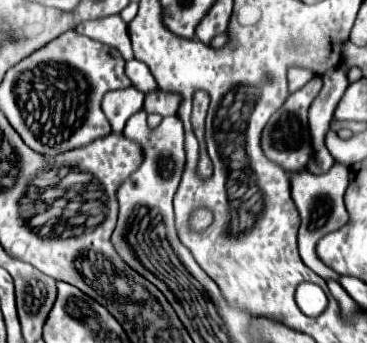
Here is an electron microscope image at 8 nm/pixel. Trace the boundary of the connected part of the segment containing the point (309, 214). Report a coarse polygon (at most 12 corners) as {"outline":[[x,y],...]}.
{"outline":[[348,167],[326,175],[296,171],[298,249],[320,277],[336,279],[316,257],[322,235],[346,223]]}

